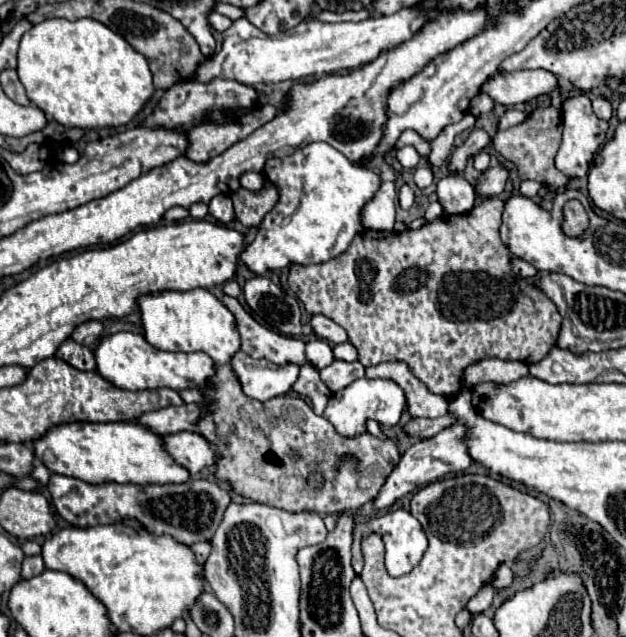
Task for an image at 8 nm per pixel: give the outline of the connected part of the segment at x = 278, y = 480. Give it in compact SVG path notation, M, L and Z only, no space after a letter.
M231 364L217 366L215 386L211 390L215 396L205 396L209 412L203 420L199 420L195 432L203 434L219 452L221 460L217 462L217 476L221 480L229 480L235 494L247 496L255 502L277 506L289 512L309 510L317 514L335 514L355 510L381 492L385 478L401 460L395 438L377 438L369 432L353 438L341 438L341 434L337 434L325 418L317 416L313 408L299 396L277 396L267 402L249 398L241 390L241 382L237 382L237 374L233 374Z

